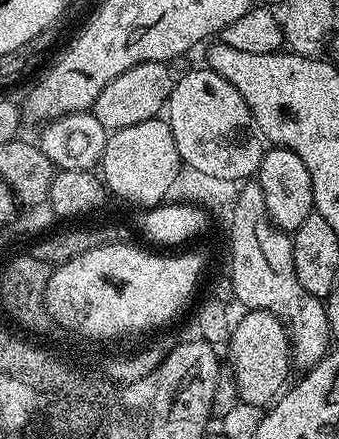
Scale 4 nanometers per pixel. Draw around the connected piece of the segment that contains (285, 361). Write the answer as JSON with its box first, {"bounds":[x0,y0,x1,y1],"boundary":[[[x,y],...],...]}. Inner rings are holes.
{"bounds":[229,309,293,407],"boundary":[[[248,309],[242,314],[244,317],[234,322],[229,350],[231,349],[231,365],[233,376],[237,383],[239,400],[244,405],[258,405],[267,407],[272,404],[288,388],[287,376],[293,373],[291,359],[291,340],[287,338],[287,327],[279,322],[278,317],[273,316],[264,309]]]}

